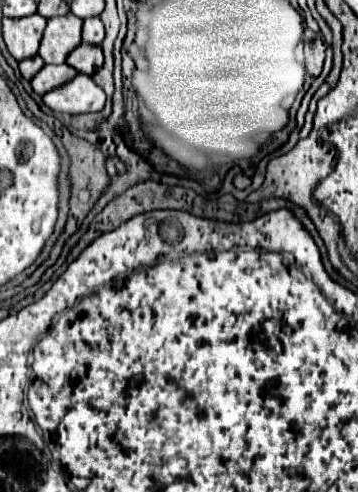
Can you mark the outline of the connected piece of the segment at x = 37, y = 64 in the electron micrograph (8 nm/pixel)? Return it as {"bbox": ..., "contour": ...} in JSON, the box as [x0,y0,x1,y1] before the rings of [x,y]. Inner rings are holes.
{"bbox":[19,55,45,79],"contour":[[[35,55],[35,57],[31,57],[31,59],[19,61],[19,71],[21,71],[21,75],[23,75],[25,79],[33,79],[35,73],[37,73],[43,65],[45,65],[43,59],[41,59],[39,55]]]}

